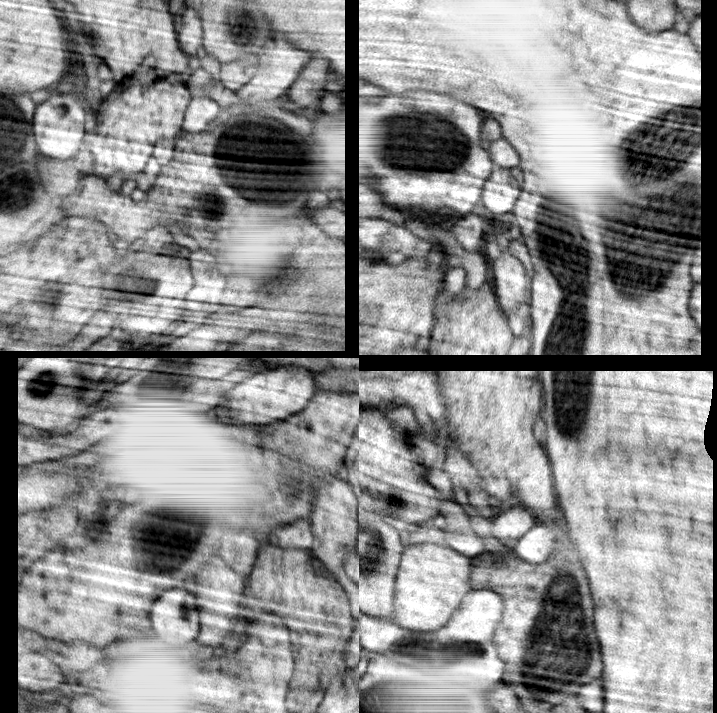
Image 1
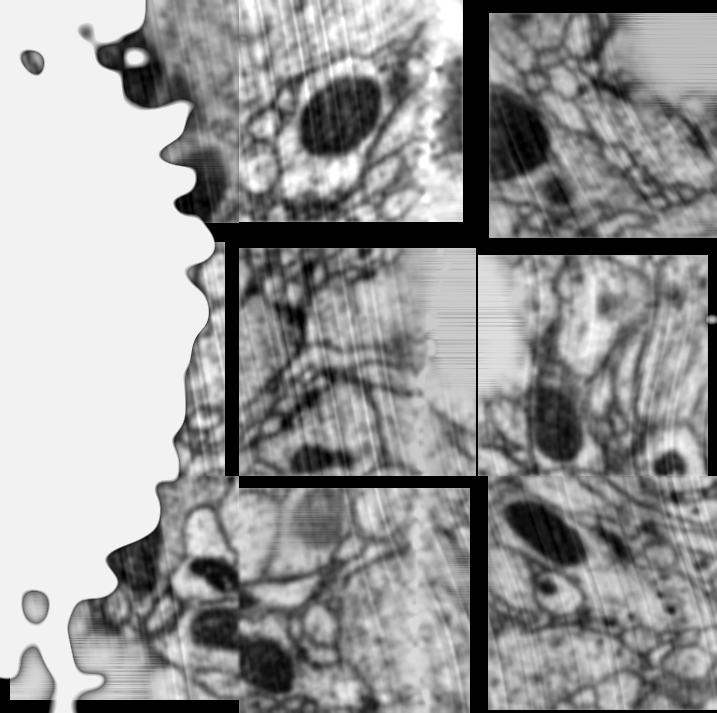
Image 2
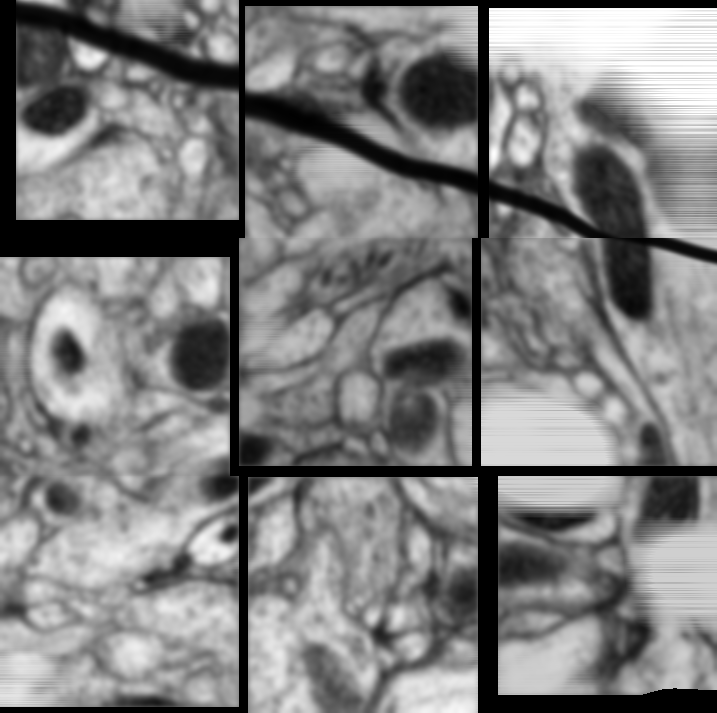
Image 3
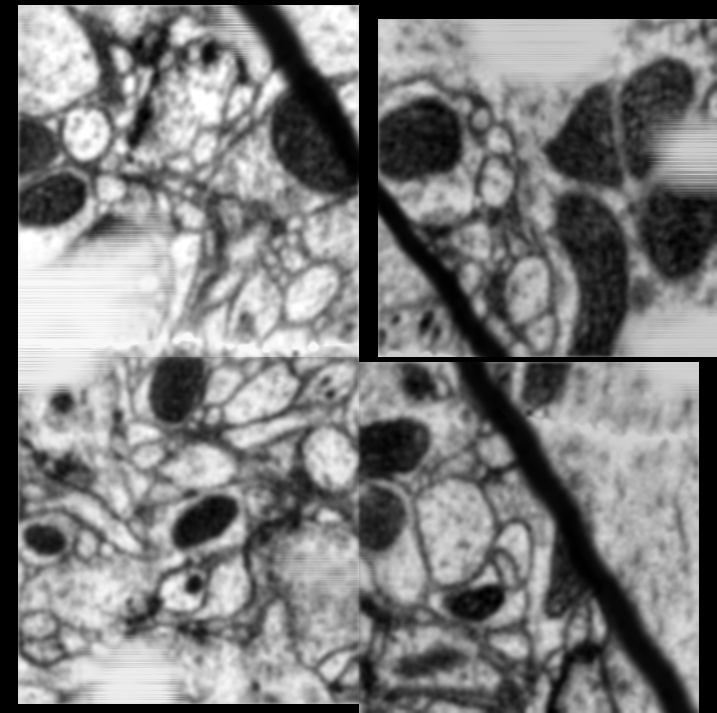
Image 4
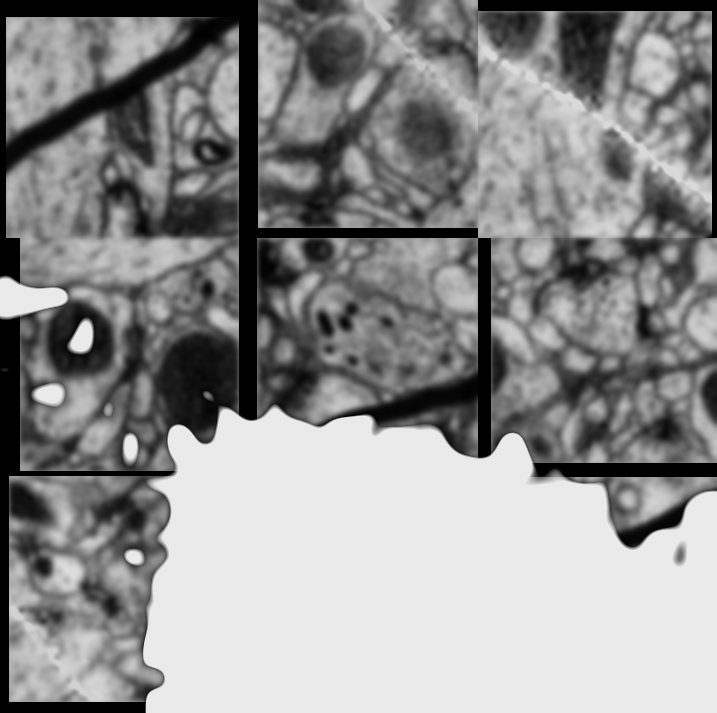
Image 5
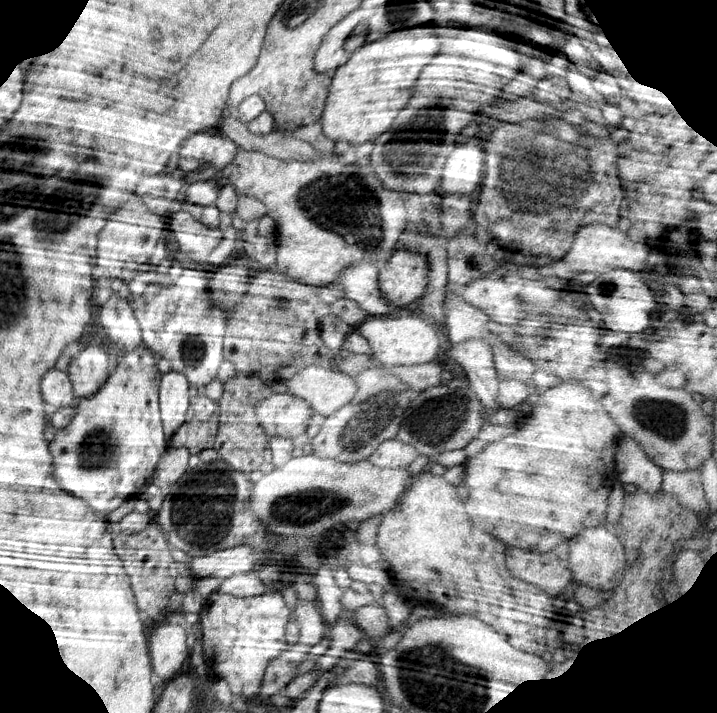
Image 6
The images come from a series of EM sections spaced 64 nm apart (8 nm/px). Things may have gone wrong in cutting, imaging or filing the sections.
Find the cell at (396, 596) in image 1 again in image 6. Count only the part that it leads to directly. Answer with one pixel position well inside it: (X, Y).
(371, 89)

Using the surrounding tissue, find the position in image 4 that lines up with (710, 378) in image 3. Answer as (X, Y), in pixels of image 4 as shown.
(568, 466)

